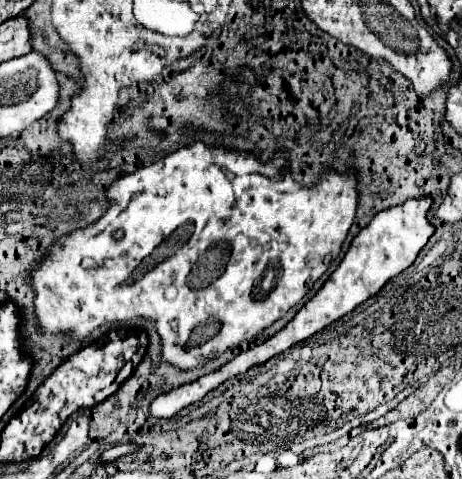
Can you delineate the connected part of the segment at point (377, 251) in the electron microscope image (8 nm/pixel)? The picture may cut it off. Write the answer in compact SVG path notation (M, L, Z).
M423 196L423 198L413 198L407 200L399 206L381 210L351 242L345 258L341 260L339 268L329 276L329 280L323 284L323 288L309 300L303 304L303 308L295 314L295 318L291 322L287 322L275 336L271 336L269 340L265 340L263 344L251 346L249 350L241 352L239 356L235 356L231 362L227 362L225 366L221 366L219 370L205 374L189 384L177 386L165 394L159 394L151 404L149 404L149 412L153 418L171 418L173 414L177 414L181 408L201 400L207 392L211 392L213 388L217 388L219 384L223 384L225 380L233 378L239 372L247 372L251 366L263 364L269 358L285 352L287 348L291 348L293 344L313 336L315 332L323 330L325 326L329 326L331 322L339 320L343 314L355 310L361 302L365 302L367 298L375 296L393 276L401 274L405 268L409 268L417 254L421 252L421 248L427 244L427 240L431 238L431 234L435 232L435 226L427 220L427 212L431 208L433 200L431 196Z

